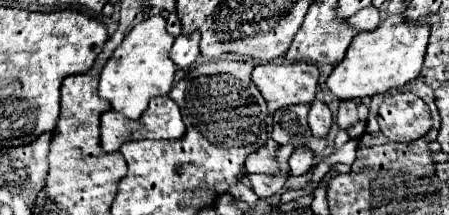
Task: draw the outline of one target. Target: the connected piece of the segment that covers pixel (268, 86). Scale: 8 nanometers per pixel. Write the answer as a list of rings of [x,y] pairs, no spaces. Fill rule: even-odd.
[[[306,61],[262,63],[252,73],[252,81],[266,99],[270,113],[288,105],[312,103],[318,89],[318,77],[318,67]]]

